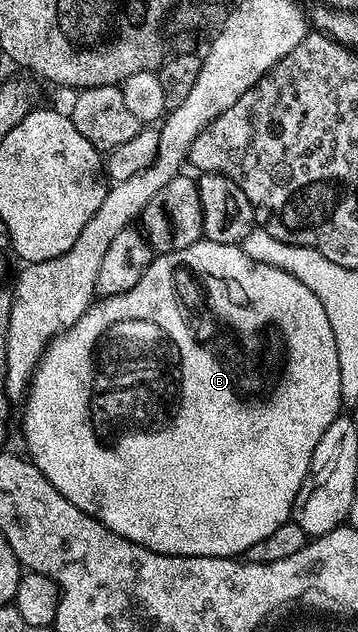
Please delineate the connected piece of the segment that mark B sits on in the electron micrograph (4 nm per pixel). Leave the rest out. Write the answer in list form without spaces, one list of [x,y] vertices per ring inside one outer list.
[[[204,238],[193,246],[185,246],[185,250],[180,252],[165,252],[156,255],[147,265],[137,286],[133,286],[133,290],[129,290],[125,294],[96,299],[78,322],[71,328],[65,329],[60,336],[51,339],[51,343],[43,351],[35,373],[31,375],[31,383],[28,384],[25,399],[22,401],[22,403],[24,402],[23,440],[27,443],[28,453],[26,452],[26,455],[31,463],[39,467],[41,474],[45,474],[45,478],[49,478],[49,482],[53,482],[55,489],[61,494],[65,494],[65,498],[69,498],[69,502],[73,502],[73,506],[77,506],[77,510],[85,510],[85,514],[89,514],[95,520],[100,520],[106,528],[113,530],[113,534],[121,534],[121,538],[129,538],[129,542],[143,544],[149,550],[159,552],[162,556],[239,558],[247,553],[249,546],[253,546],[253,542],[261,542],[261,538],[273,534],[273,530],[277,530],[277,526],[288,523],[292,519],[295,499],[305,482],[307,471],[311,469],[313,450],[317,450],[317,442],[321,442],[321,434],[325,434],[327,427],[341,415],[339,404],[341,405],[342,400],[339,367],[337,366],[337,344],[333,338],[333,328],[329,326],[329,316],[325,314],[325,306],[321,306],[321,298],[317,298],[317,294],[313,294],[313,290],[309,290],[309,286],[305,286],[300,280],[293,278],[293,274],[289,274],[277,266],[269,266],[265,262],[257,262],[253,258],[249,258],[249,254],[245,254],[240,245],[218,244]]]

